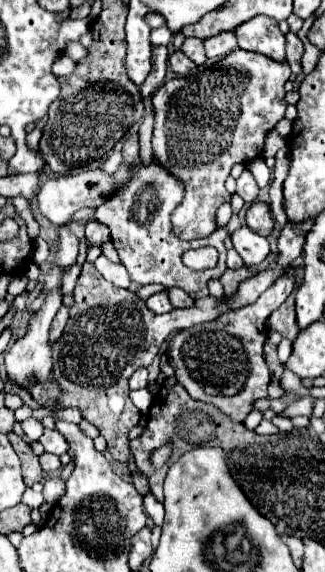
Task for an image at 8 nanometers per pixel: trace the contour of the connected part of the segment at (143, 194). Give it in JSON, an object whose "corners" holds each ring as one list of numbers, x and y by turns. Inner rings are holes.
{"corners":[[141,158,139,162,131,168,129,182,121,192,117,192,111,202,105,202,103,206,97,208,95,218,105,224,111,230,111,240,119,252,121,262,127,266,127,272,133,282,137,284,163,284,163,286,177,286,185,290,187,294,195,294,207,286,207,280,219,278,225,272,225,246,223,240,229,236,227,226,217,228,207,240,191,240,185,242,175,236,171,228,171,212,179,206,181,198,185,196,185,184,169,174,155,158,151,164,145,164],[199,246,215,246,219,250,219,262,211,270,195,272,189,270,181,262,181,254,189,248,199,248]]}

